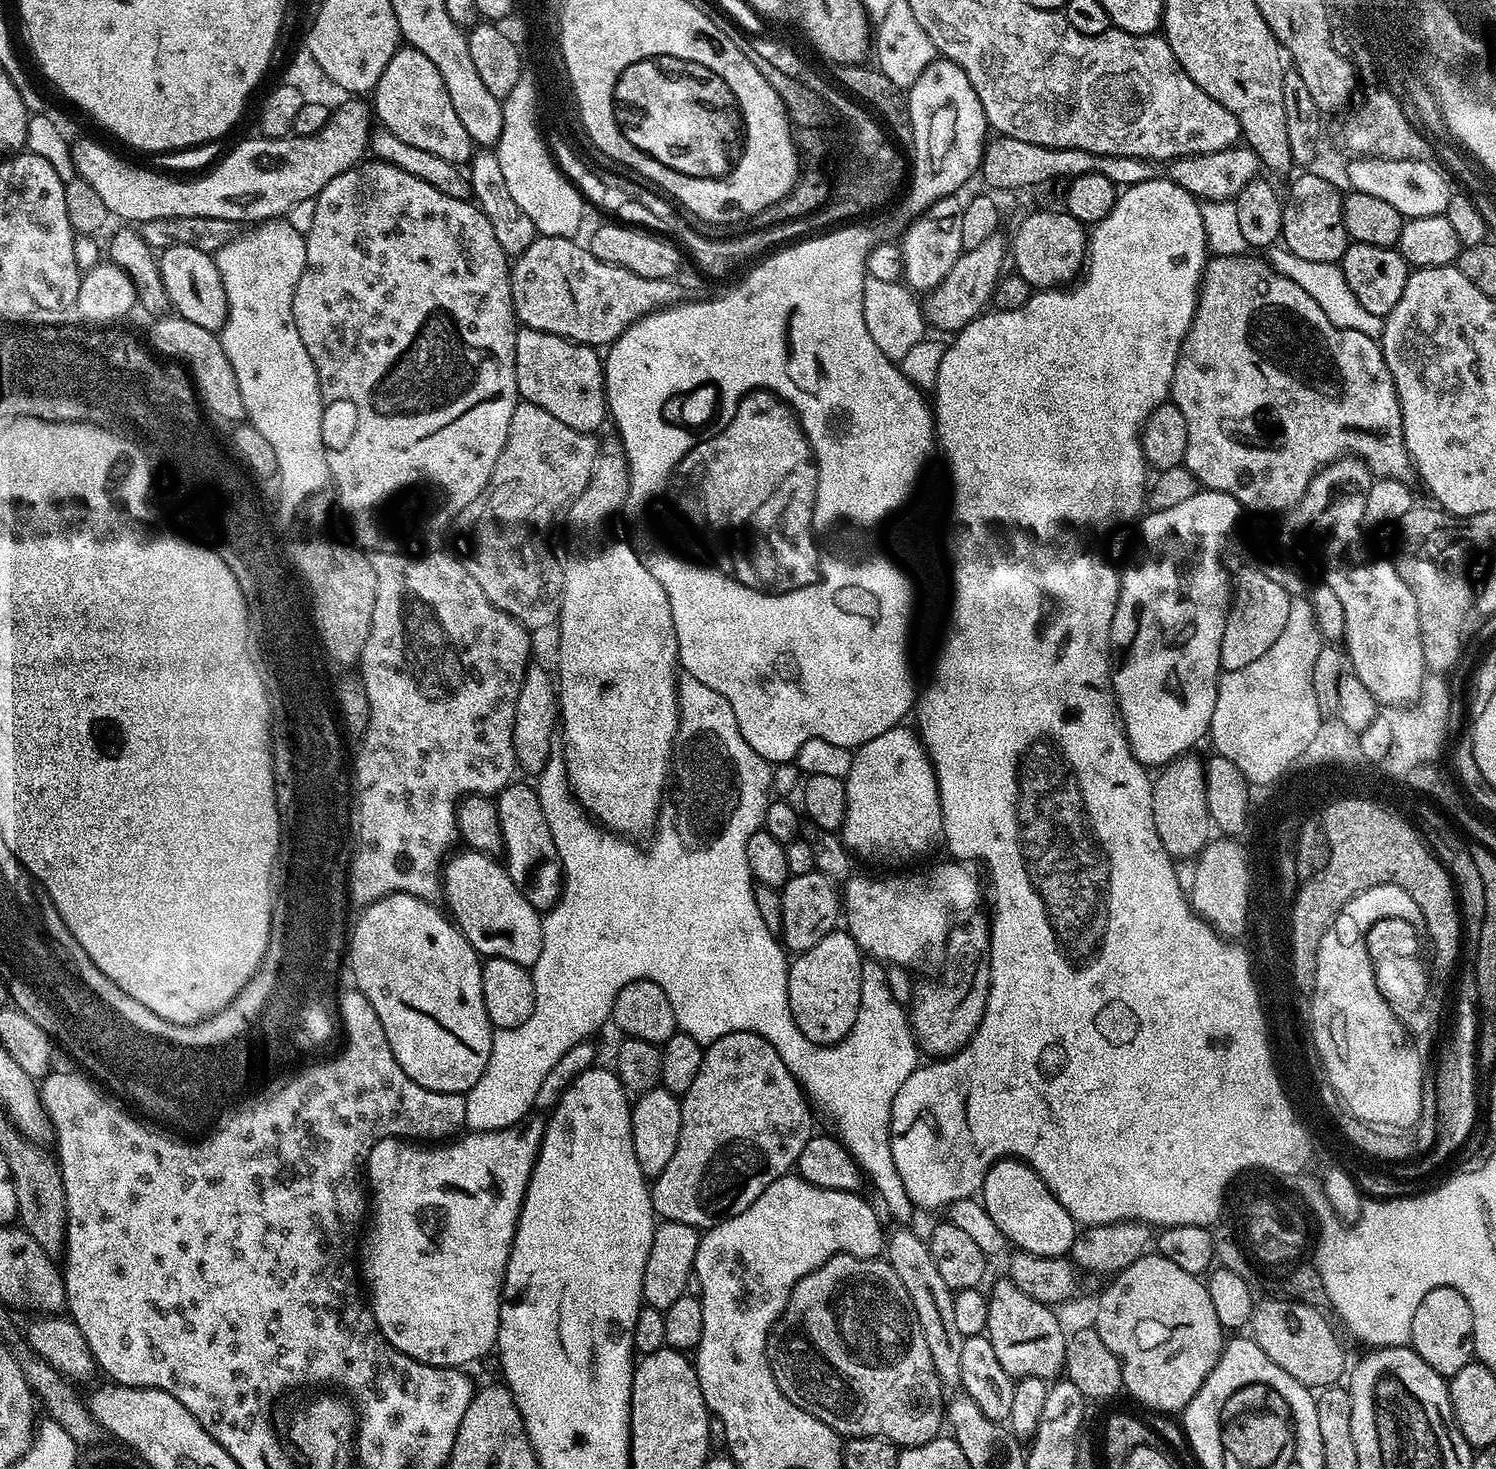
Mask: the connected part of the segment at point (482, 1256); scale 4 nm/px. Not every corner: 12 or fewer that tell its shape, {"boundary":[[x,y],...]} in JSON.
{"boundary":[[532,1114],[370,1150],[386,1340],[459,1368],[496,1346],[544,1137]]}

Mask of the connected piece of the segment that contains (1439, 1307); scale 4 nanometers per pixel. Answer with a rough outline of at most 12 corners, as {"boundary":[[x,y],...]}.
{"boundary":[[1435,1288],[1414,1313],[1411,1348],[1439,1376],[1473,1363],[1470,1302]]}

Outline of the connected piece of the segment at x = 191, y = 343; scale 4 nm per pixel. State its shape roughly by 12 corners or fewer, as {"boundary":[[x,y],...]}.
{"boundary":[[175,314],[151,347],[186,366],[203,407],[243,421],[238,378],[219,335]]}

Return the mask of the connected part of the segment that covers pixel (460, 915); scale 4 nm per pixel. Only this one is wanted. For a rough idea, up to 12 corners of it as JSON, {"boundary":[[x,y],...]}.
{"boundary":[[457,851],[442,868],[451,919],[481,957],[531,970],[541,913],[507,867]]}

